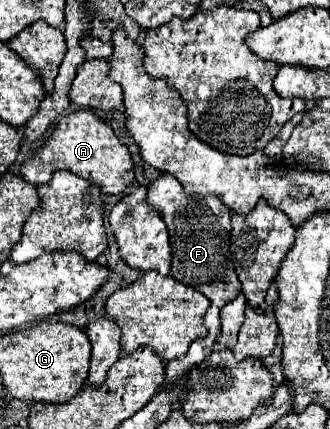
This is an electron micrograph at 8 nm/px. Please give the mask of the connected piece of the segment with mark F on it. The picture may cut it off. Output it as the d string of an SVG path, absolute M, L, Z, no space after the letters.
M164 173L148 187L148 199L146 199L164 219L168 233L170 233L170 245L172 245L172 271L170 275L186 283L200 293L204 293L210 299L210 309L204 315L204 325L208 329L208 337L198 339L190 345L186 357L168 361L166 365L166 377L162 381L162 389L168 389L170 385L176 385L192 365L204 361L208 353L212 353L216 345L216 337L220 335L220 309L236 299L236 295L242 293L242 283L238 281L238 275L234 271L234 263L230 257L230 209L214 195L186 195L182 185L176 181L176 177Z

